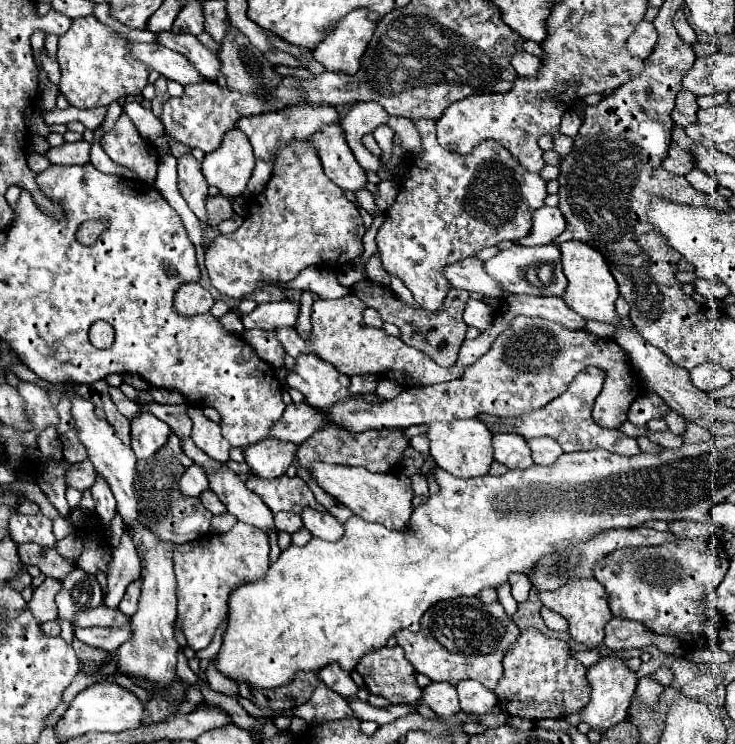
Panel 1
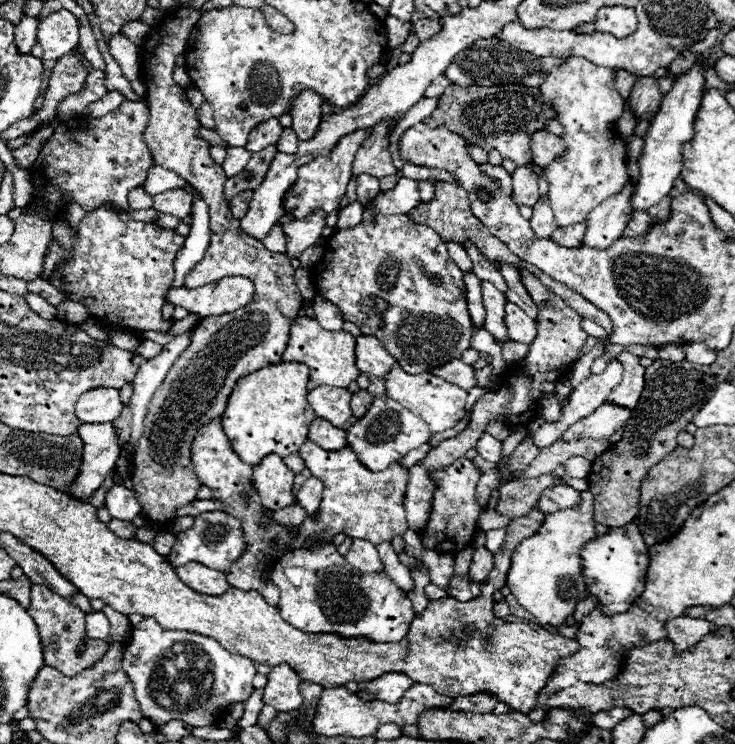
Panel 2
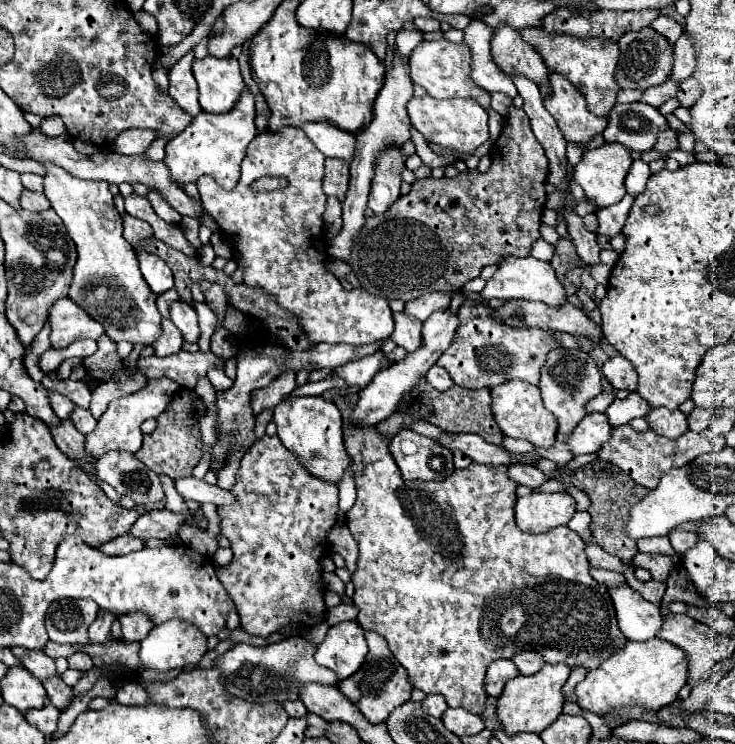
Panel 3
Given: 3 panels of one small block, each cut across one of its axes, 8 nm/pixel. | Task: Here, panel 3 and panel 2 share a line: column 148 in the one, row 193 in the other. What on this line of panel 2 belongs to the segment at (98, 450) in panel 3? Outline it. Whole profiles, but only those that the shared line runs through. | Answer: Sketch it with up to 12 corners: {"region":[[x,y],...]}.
{"region":[[400,178],[364,210],[408,214],[420,204],[418,182]]}

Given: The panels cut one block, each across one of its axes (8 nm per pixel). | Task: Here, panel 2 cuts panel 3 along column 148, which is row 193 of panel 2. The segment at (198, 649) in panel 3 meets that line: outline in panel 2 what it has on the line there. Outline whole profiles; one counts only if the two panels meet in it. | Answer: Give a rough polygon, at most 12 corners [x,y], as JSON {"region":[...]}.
{"region":[[700,60],[650,120],[632,212],[674,188],[704,94]]}

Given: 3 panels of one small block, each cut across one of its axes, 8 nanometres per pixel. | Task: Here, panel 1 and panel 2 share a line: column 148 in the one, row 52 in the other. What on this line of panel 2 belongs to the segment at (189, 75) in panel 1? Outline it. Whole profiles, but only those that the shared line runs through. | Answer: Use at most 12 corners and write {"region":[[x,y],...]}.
{"region":[[60,10],[38,26],[44,60],[58,60],[78,46],[80,26]]}

